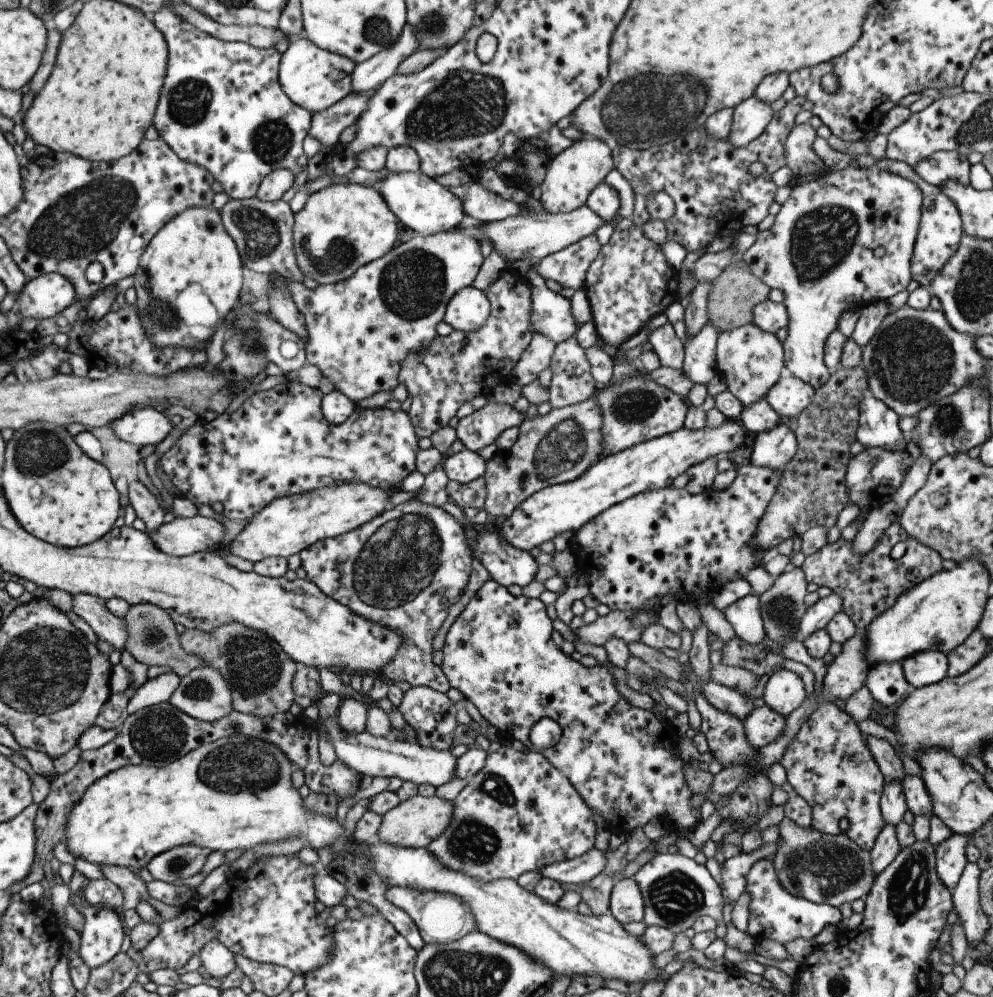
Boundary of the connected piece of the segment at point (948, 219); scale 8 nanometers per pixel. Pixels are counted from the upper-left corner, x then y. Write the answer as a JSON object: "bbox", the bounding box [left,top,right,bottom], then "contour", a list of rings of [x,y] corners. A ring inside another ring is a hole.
{"bbox":[874,157,963,288],"contour":[[[883,157],[874,163],[879,168],[913,181],[921,191],[922,205],[917,234],[912,248],[910,260],[910,278],[918,282],[919,286],[928,288],[939,269],[955,254],[963,235],[961,219],[955,205],[936,186],[925,182],[914,170],[904,162],[894,161]]]}

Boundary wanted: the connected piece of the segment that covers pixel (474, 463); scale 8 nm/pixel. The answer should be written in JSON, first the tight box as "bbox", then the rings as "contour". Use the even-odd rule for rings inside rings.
{"bbox":[441,449,486,485],"contour":[[[463,449],[445,455],[441,465],[448,480],[456,480],[460,485],[466,482],[473,485],[475,480],[483,476],[486,460],[475,451]]]}

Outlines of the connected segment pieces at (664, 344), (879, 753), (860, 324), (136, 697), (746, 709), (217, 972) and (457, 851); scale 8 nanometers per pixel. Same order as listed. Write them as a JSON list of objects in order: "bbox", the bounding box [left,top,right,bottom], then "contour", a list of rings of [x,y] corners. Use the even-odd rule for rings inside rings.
[{"bbox":[648,321,684,368],"contour":[[[666,321],[648,334],[648,342],[652,351],[658,356],[658,361],[664,367],[682,368],[684,359],[684,344],[673,333],[672,324]]]},{"bbox":[864,735,905,782],"contour":[[[867,735],[864,737],[867,748],[873,757],[873,760],[880,768],[881,774],[885,781],[897,779],[899,782],[905,776],[901,767],[901,760],[897,757],[895,750],[889,742],[879,737]]]},{"bbox":[848,301,887,347],"contour":[[[874,301],[859,309],[859,318],[848,337],[857,346],[864,347],[877,332],[884,316],[887,314],[885,305],[886,301]]]},{"bbox":[126,671,180,715],"contour":[[[174,671],[165,672],[140,684],[129,697],[126,712],[131,715],[145,707],[168,700],[177,688],[180,678]]]},{"bbox":[702,680,752,721],"contour":[[[709,680],[702,688],[704,699],[721,712],[736,716],[742,721],[752,710],[751,702],[747,702],[743,694],[732,688]]]},{"bbox":[198,940,237,979],"contour":[[[216,940],[206,942],[200,948],[198,957],[201,966],[200,971],[207,977],[221,979],[237,967],[234,954]]]},{"bbox":[425,745,595,883],"contour":[[[501,745],[497,750],[494,752],[489,753],[486,756],[483,768],[475,774],[475,776],[472,776],[469,780],[467,780],[467,784],[463,786],[463,788],[458,792],[458,794],[455,796],[455,798],[452,799],[452,815],[449,821],[449,824],[447,824],[446,829],[443,830],[442,833],[439,833],[439,836],[435,838],[435,840],[432,840],[425,849],[427,849],[432,855],[436,857],[438,862],[443,865],[446,869],[451,869],[452,871],[463,873],[465,876],[471,877],[472,879],[483,881],[484,883],[488,883],[494,880],[499,879],[513,879],[514,881],[517,880],[518,876],[521,876],[523,872],[533,872],[533,870],[537,871],[538,873],[543,867],[546,867],[547,865],[552,865],[555,863],[560,863],[578,856],[581,856],[584,852],[587,852],[589,849],[593,848],[593,841],[595,836],[595,824],[592,820],[592,812],[589,810],[589,807],[583,802],[583,799],[580,798],[579,793],[571,786],[571,783],[567,780],[566,776],[563,776],[554,766],[551,766],[551,763],[545,758],[545,754],[541,752],[537,752],[537,750],[533,750],[529,747],[524,748],[522,751],[514,750],[511,746],[504,747]]]}]

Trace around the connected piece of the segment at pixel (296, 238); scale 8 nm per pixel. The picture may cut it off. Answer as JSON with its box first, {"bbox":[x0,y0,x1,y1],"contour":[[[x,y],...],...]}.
{"bbox":[292,183,403,285],"contour":[[[351,183],[332,184],[309,194],[304,206],[294,213],[293,218],[292,247],[297,268],[319,285],[339,282],[351,276],[360,266],[383,256],[397,244],[403,230],[375,189]]]}

